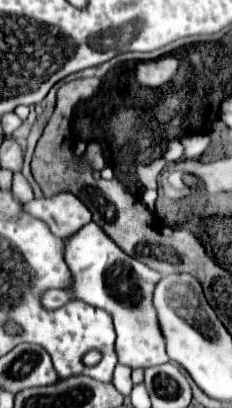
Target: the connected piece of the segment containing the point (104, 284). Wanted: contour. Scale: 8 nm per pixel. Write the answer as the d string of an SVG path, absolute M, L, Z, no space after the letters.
M89 223L75 237L65 241L65 261L69 265L73 283L69 289L46 291L43 294L43 305L47 309L59 309L75 299L105 309L115 323L115 349L121 365L127 365L131 369L147 369L169 361L165 351L165 337L157 319L157 311L153 307L153 291L163 277L161 273L123 253L97 223Z

